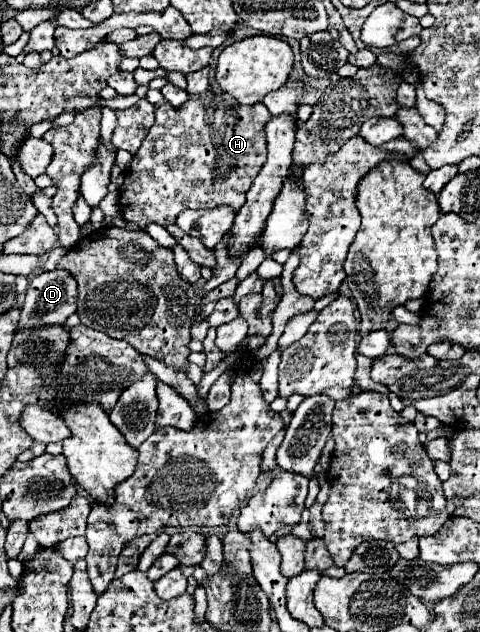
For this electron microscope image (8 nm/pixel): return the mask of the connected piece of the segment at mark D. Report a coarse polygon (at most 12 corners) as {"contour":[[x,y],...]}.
{"contour":[[67,270],[37,274],[19,326],[65,324],[77,312]]}

